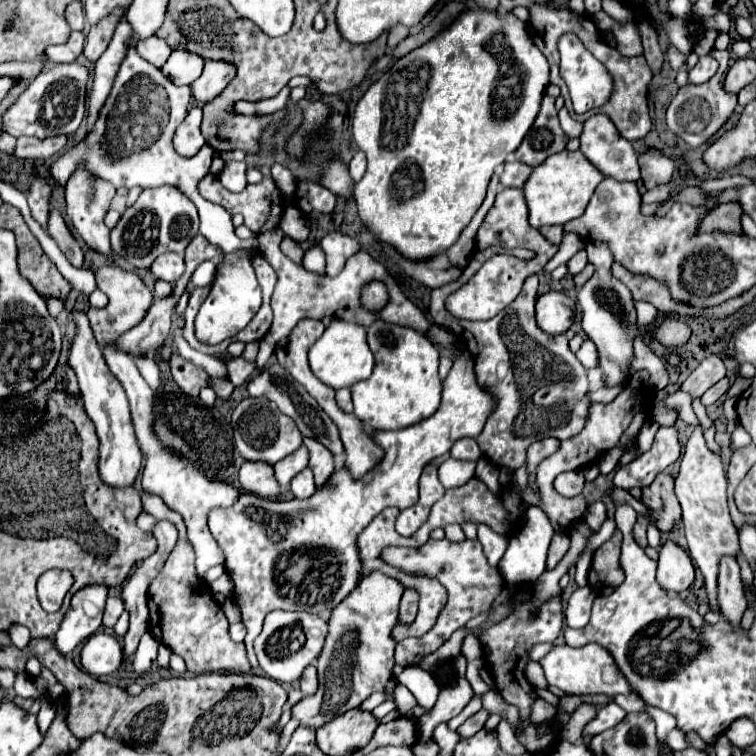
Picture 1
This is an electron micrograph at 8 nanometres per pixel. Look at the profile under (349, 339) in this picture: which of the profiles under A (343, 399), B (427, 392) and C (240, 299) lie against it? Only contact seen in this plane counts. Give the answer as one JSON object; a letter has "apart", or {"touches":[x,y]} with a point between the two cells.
{"A":{"touches":[342,388]},"B":{"touches":[373,359]},"C":"apart"}

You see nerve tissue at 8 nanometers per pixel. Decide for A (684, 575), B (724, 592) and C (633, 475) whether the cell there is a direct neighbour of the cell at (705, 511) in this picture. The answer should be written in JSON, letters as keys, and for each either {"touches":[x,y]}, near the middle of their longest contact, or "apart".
{"A":{"touches":[692,559]},"B":{"touches":[717,577]},"C":{"touches":[681,454]}}

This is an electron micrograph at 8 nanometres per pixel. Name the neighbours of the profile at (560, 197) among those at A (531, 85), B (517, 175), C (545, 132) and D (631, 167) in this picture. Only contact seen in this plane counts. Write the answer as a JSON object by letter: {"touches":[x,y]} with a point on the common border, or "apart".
{"A":"apart","B":{"touches":[526,178]},"C":{"touches":[547,158]},"D":{"touches":[591,163]}}

